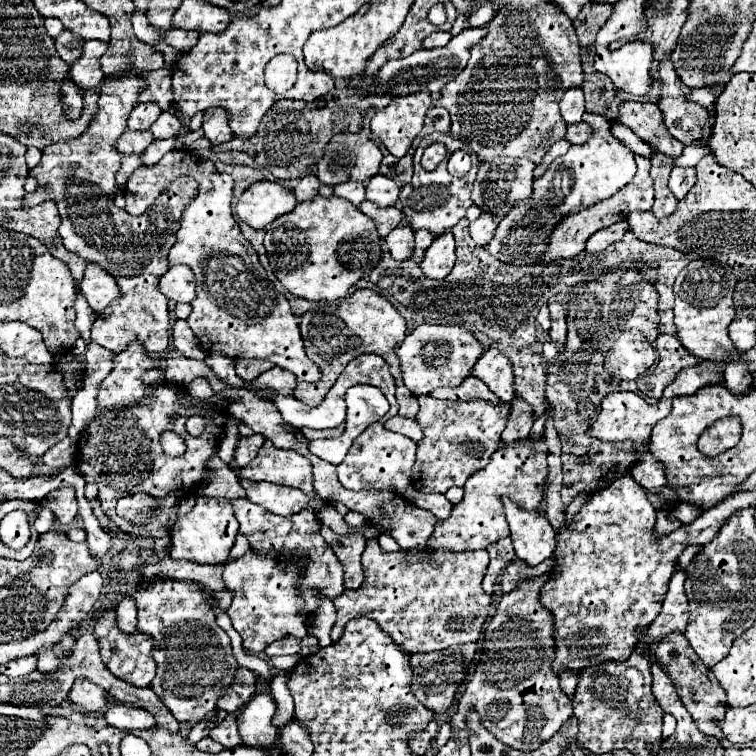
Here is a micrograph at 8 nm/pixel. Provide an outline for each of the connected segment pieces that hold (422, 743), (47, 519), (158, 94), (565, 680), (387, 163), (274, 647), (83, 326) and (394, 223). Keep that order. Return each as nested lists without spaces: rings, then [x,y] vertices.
[[[432,721],[424,731],[416,733],[414,739],[408,739],[410,751],[414,751],[416,755],[426,755],[428,753],[428,743],[432,739],[436,739],[436,731],[438,731],[438,725],[436,725],[436,721]]]
[[[42,501],[40,503],[40,513],[38,513],[38,519],[34,521],[34,529],[42,535],[42,533],[48,533],[48,531],[52,531],[56,525],[54,525],[54,515],[52,515],[52,511],[48,511],[48,505],[46,505],[46,501]]]
[[[158,69],[158,71],[148,71],[144,75],[148,81],[146,91],[140,93],[140,101],[156,101],[160,109],[168,111],[172,107],[172,83],[170,83],[170,69]]]
[[[564,671],[562,675],[560,675],[560,689],[572,699],[572,695],[574,695],[574,691],[576,691],[576,685],[578,685],[578,677],[574,675],[574,673],[570,673],[570,671]]]
[[[414,147],[402,159],[390,157],[390,153],[384,149],[384,163],[380,167],[380,173],[386,175],[386,177],[390,177],[390,179],[396,179],[398,185],[410,183],[412,173],[414,173],[414,169],[412,169],[412,155],[414,155]]]
[[[284,637],[284,639],[268,645],[264,649],[264,653],[268,657],[276,657],[276,655],[296,655],[296,653],[300,653],[300,641],[296,637]]]
[[[78,293],[78,299],[76,299],[76,313],[78,313],[76,329],[80,331],[82,339],[88,343],[90,341],[90,327],[92,327],[94,319],[96,319],[96,313],[90,309],[90,305],[86,303],[86,299],[80,293]]]
[[[360,203],[358,209],[368,215],[370,219],[374,219],[376,227],[378,227],[378,235],[386,237],[392,229],[396,229],[402,221],[402,213],[396,207],[376,207],[372,203]]]

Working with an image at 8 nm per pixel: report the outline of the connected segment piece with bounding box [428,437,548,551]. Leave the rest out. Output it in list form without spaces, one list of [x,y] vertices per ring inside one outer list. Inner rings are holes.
[[[528,437],[526,443],[500,447],[492,455],[490,463],[468,479],[464,487],[464,499],[462,503],[454,505],[450,519],[436,523],[436,529],[428,539],[428,547],[450,551],[474,551],[486,549],[490,543],[508,537],[510,531],[504,517],[504,501],[510,499],[528,511],[534,511],[540,505],[544,497],[544,481],[548,475],[546,455],[548,443],[544,441],[544,437],[540,441]],[[520,459],[530,459],[530,465]]]

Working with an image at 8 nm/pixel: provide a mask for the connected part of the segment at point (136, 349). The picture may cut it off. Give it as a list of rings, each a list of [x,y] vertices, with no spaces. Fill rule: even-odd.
[[[140,343],[128,345],[126,351],[118,353],[114,359],[114,371],[104,379],[98,391],[98,409],[120,409],[128,405],[136,405],[144,399],[152,387],[142,383],[142,373],[154,367],[154,361],[144,353]]]

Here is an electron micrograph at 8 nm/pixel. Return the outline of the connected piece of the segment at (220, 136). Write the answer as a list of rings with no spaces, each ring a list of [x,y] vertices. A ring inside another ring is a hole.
[[[212,107],[204,111],[202,131],[204,131],[204,137],[212,143],[226,143],[234,137],[228,127],[228,115],[220,107]]]

